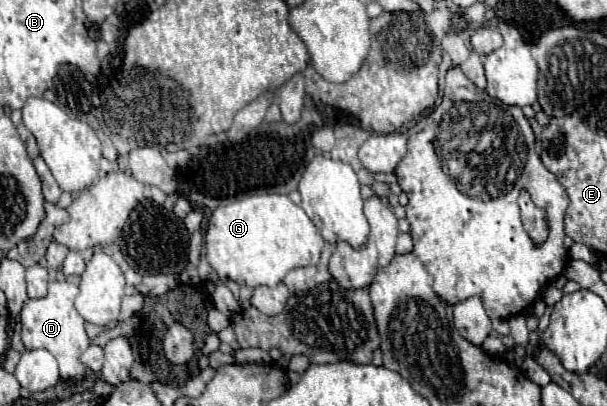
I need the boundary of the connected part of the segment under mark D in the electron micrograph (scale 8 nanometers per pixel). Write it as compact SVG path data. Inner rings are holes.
M51 281L49 293L43 299L29 299L21 309L21 339L27 349L47 349L59 363L61 381L83 381L89 373L87 365L81 363L81 353L91 345L85 333L85 319L75 311L73 301L77 297L77 285L67 281Z

